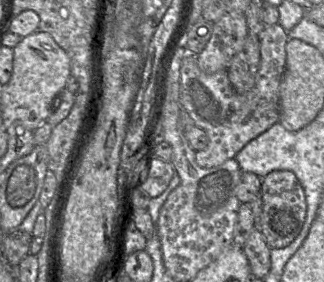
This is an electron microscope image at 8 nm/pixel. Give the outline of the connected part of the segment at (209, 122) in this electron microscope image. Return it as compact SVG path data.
M278 23L265 25L258 35L260 40L260 65L256 75L255 86L252 90L238 94L232 87L227 70L215 73L203 72L197 62L197 55L187 53L182 59L180 68L180 99L181 106L187 111L194 124L203 129L209 138L209 143L204 150L195 154L196 163L203 168L216 167L228 159L235 159L237 153L252 139L269 129L279 120L279 88L286 67L286 43L288 35Z

